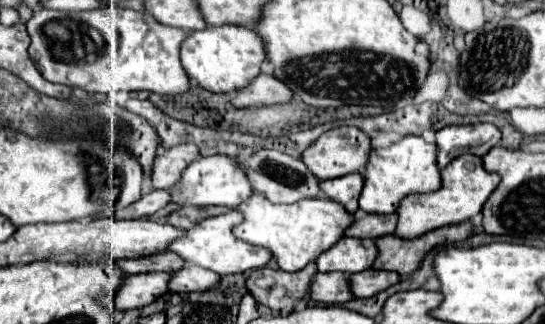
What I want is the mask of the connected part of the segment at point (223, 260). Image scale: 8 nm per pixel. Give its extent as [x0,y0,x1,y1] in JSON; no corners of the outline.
[170,211,270,275]

